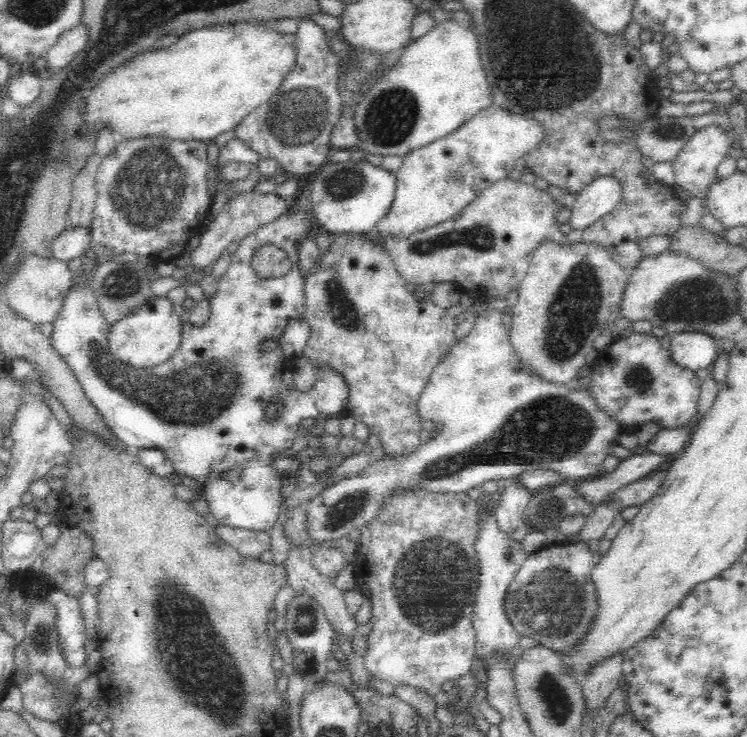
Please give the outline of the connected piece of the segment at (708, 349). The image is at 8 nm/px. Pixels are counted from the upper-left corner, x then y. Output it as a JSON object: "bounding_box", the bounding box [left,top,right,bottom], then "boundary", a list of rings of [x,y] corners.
{"bounding_box":[671,329,719,370],"boundary":[[[688,329],[672,335],[671,358],[689,370],[709,370],[719,356],[719,340],[700,329]]]}

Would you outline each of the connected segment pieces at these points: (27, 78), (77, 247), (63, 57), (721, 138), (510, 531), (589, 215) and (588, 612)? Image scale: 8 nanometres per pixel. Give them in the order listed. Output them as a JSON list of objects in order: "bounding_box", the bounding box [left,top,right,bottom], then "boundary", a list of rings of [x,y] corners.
[{"bounding_box":[6,69,42,107],"boundary":[[[14,69],[7,80],[6,96],[14,100],[20,107],[30,106],[41,93],[42,81],[27,69]]]},{"bounding_box":[52,229,91,264],"boundary":[[[78,229],[63,231],[52,242],[52,258],[68,264],[69,261],[82,257],[88,244],[91,244],[91,229]]]},{"bounding_box":[46,23,90,71],"boundary":[[[84,23],[77,24],[64,32],[46,54],[47,66],[51,71],[56,71],[70,64],[76,55],[84,50],[88,38],[90,38],[90,31],[88,31],[88,25]]]},{"bounding_box":[672,124,730,202],"boundary":[[[710,124],[697,129],[672,160],[675,184],[684,187],[692,196],[704,202],[710,187],[719,179],[718,166],[729,155],[729,148],[730,141],[724,128]]]},{"bounding_box":[494,479,531,544],"boundary":[[[517,479],[508,486],[495,500],[494,517],[498,528],[511,542],[521,544],[528,534],[528,526],[524,525],[526,508],[530,503],[531,493],[517,484]]]},{"bounding_box":[569,175,623,230],"boundary":[[[612,175],[601,176],[590,181],[576,194],[571,207],[569,224],[572,229],[584,230],[615,211],[622,198],[623,188]]]},{"bounding_box":[506,542,600,652],"boundary":[[[570,542],[527,558],[506,594],[506,612],[519,636],[533,638],[554,652],[571,647],[587,629],[597,605],[591,570],[600,556],[586,544]]]}]

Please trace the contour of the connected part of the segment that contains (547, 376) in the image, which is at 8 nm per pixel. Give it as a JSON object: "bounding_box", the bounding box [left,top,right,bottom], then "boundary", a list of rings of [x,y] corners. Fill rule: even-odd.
{"bounding_box":[509,241,629,383],"boundary":[[[545,241],[533,253],[531,264],[519,288],[519,300],[509,309],[512,325],[509,341],[514,353],[520,358],[520,365],[536,376],[551,383],[571,383],[577,378],[578,371],[585,368],[586,356],[600,336],[603,324],[612,314],[627,284],[629,270],[619,266],[611,253],[600,244],[557,244]]]}

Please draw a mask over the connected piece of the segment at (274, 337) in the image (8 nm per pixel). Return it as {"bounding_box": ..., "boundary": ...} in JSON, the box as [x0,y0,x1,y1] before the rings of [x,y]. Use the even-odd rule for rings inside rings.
{"bounding_box":[52,182,350,531],"boundary":[[[306,182],[297,192],[296,199],[289,202],[284,214],[238,241],[240,246],[231,255],[231,264],[218,280],[216,294],[209,300],[211,313],[208,320],[198,326],[189,320],[184,321],[178,350],[158,366],[135,368],[115,359],[108,342],[110,324],[101,315],[92,288],[76,287],[77,272],[74,272],[75,284],[70,295],[64,300],[58,318],[52,322],[53,348],[74,371],[84,387],[86,397],[100,409],[106,425],[116,433],[116,437],[134,452],[143,448],[163,450],[173,462],[175,477],[184,475],[196,481],[201,494],[204,494],[207,512],[215,516],[218,522],[236,528],[268,531],[278,522],[278,514],[282,512],[284,476],[278,468],[274,468],[276,458],[282,456],[282,450],[290,450],[295,444],[300,444],[298,424],[303,418],[323,419],[344,415],[350,402],[348,381],[332,366],[318,368],[310,390],[301,392],[296,389],[292,372],[298,357],[289,358],[282,346],[286,326],[304,319],[306,312],[307,278],[300,267],[300,250],[302,241],[314,239],[317,225],[311,194],[312,185]],[[264,242],[284,248],[294,262],[294,268],[280,279],[260,279],[250,267],[254,248]],[[266,338],[273,344],[272,350],[261,348],[260,344]],[[278,393],[284,397],[284,412],[280,418],[276,418],[276,422],[266,422],[262,418],[261,408]]]}

